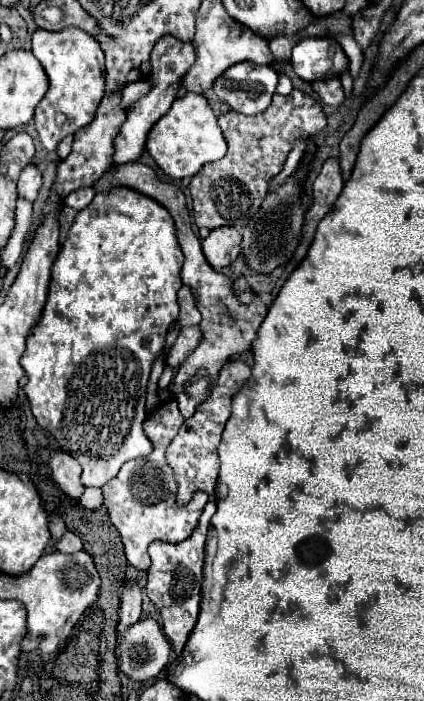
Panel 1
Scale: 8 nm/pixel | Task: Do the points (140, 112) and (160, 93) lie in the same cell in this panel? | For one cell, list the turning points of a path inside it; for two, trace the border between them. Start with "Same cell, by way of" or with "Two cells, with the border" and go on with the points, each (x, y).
Same cell, by way of (148, 102)

